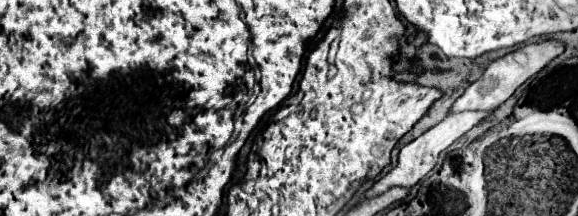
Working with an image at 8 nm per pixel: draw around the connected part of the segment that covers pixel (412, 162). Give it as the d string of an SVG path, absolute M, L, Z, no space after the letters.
M462 112L462 114L454 114L454 116L448 116L444 118L440 124L436 124L434 128L430 128L428 132L424 132L422 136L418 136L414 142L406 144L400 154L398 154L398 164L394 170L390 170L384 178L380 178L378 182L374 182L374 186L370 190L364 192L362 200L370 200L370 198L376 198L380 194L384 194L388 188L394 188L394 186L400 186L400 188L406 188L410 190L414 184L418 184L434 166L436 166L436 160L438 160L438 154L448 148L450 144L454 144L462 134L466 134L472 126L476 126L482 118L486 118L488 112Z

